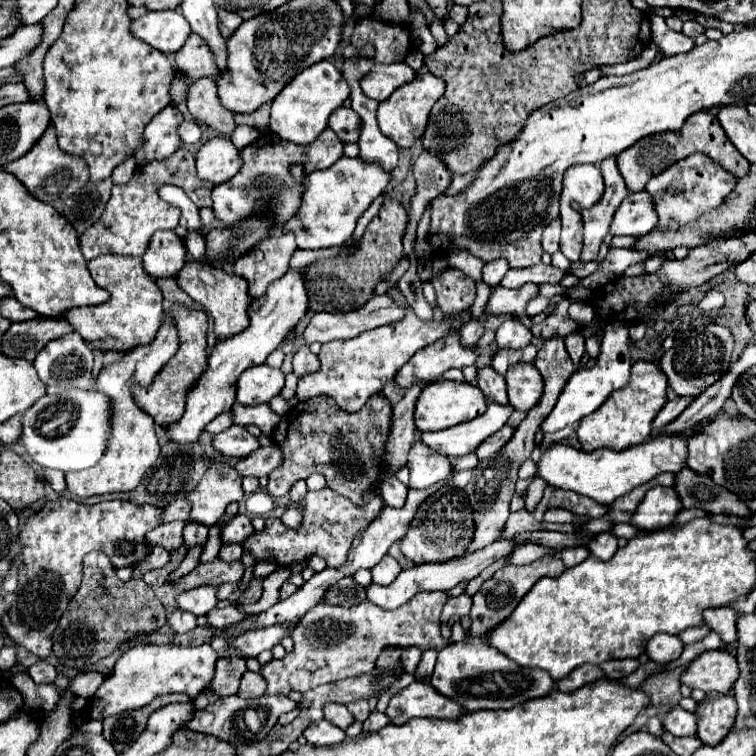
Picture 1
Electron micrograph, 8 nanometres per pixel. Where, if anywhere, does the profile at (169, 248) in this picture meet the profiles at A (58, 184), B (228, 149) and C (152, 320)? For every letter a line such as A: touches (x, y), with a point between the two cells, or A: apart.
A: apart
B: apart
C: touches (146, 270)

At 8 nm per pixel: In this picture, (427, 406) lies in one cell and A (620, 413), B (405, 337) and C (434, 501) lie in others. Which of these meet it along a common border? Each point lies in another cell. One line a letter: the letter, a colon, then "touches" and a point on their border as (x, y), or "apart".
A: apart
B: apart
C: apart

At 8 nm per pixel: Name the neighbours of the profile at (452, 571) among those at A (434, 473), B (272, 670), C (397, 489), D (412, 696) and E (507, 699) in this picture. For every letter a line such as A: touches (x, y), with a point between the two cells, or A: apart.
A: apart
B: touches (407, 600)
C: apart
D: apart
E: apart

